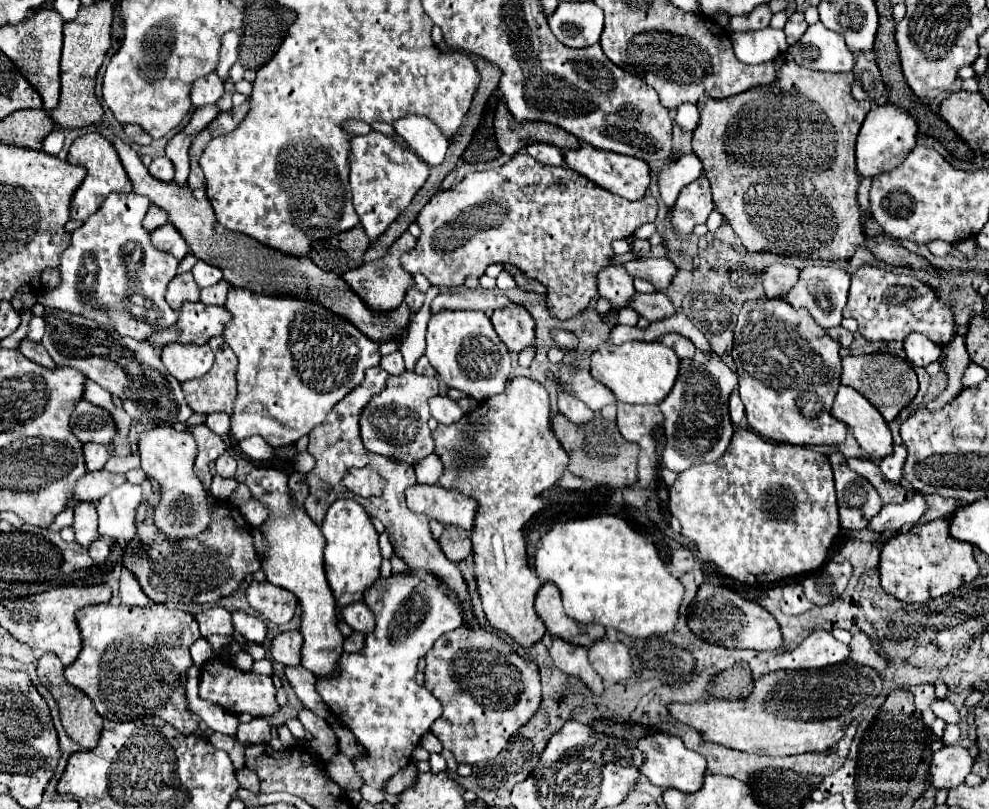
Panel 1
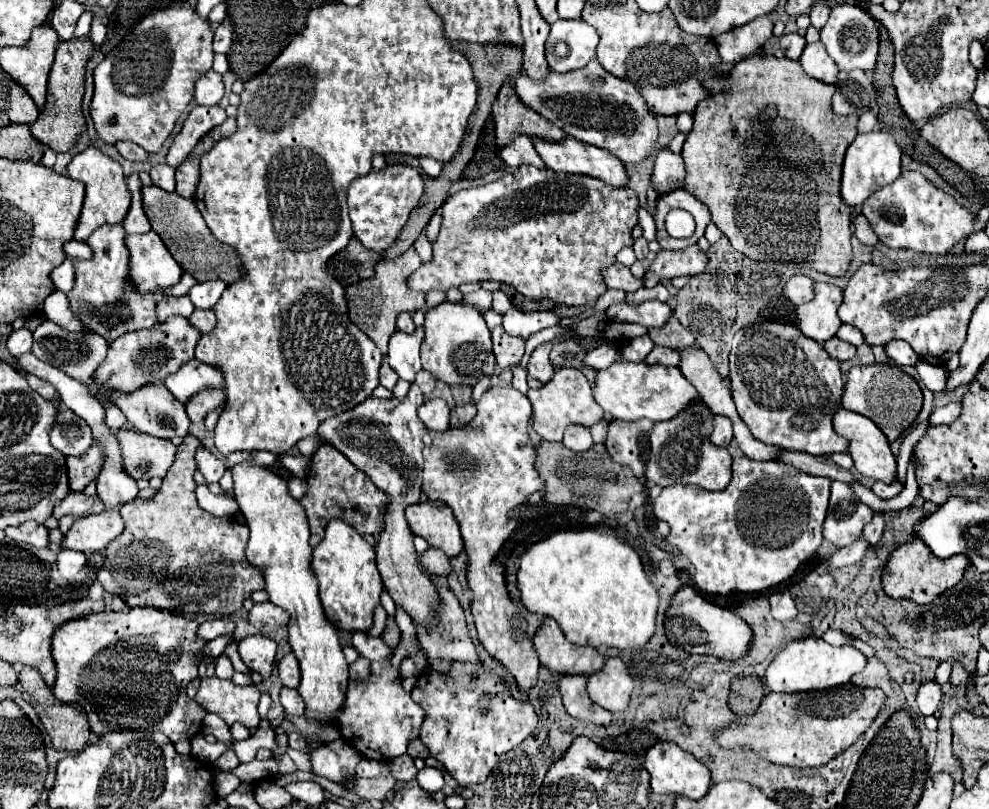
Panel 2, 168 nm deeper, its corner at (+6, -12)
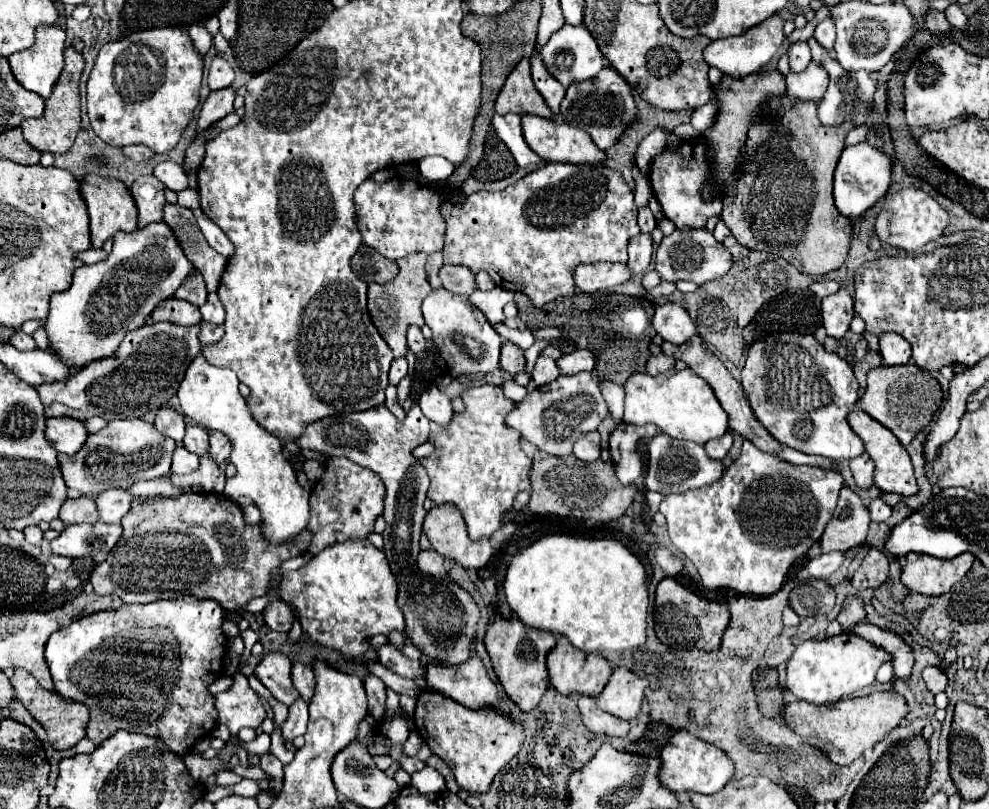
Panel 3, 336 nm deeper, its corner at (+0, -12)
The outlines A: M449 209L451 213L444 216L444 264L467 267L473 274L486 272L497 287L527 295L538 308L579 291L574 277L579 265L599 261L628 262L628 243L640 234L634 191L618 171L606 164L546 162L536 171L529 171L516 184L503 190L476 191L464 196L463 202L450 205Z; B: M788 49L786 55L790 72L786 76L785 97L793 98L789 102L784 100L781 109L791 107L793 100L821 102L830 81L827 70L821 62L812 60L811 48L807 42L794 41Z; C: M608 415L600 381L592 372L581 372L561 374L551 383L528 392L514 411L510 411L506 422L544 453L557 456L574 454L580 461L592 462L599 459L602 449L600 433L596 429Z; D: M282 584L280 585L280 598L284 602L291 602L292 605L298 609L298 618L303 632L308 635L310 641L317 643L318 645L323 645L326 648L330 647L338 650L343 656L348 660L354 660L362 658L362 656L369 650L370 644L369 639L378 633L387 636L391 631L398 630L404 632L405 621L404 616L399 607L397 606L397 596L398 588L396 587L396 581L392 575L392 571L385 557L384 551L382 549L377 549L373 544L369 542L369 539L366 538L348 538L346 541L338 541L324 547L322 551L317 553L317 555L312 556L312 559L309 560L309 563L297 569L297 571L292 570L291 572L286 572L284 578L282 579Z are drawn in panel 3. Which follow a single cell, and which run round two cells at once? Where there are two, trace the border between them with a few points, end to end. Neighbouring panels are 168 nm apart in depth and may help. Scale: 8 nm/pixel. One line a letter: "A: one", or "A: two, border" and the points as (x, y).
A: one
B: two, border (812, 60), (799, 72), (790, 72)
C: two, border (596, 430), (585, 431), (572, 444), (572, 453)
D: one

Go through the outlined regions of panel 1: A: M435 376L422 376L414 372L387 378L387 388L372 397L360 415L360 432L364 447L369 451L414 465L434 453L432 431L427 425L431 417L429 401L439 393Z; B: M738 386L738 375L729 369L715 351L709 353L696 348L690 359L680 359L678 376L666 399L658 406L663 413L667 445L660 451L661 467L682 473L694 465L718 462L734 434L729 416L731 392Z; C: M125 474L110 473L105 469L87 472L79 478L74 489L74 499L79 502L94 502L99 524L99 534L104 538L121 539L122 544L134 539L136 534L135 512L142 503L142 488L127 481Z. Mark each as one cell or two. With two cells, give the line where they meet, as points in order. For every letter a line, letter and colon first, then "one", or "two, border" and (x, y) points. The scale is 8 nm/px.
A: one
B: one
C: two, border (126, 482), (122, 482), (112, 488), (95, 503)

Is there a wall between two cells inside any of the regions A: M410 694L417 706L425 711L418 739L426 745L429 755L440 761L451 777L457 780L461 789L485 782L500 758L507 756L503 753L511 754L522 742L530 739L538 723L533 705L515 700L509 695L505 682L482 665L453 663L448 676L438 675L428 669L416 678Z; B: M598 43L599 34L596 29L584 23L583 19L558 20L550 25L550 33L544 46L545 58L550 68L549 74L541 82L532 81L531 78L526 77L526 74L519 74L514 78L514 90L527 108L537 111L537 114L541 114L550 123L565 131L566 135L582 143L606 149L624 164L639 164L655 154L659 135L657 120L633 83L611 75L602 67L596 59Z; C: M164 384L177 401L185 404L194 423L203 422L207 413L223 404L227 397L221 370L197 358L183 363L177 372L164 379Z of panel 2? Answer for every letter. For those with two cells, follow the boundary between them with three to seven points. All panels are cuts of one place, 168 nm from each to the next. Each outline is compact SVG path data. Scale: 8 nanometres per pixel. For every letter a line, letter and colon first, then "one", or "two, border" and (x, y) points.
A: one
B: two, border (595, 59), (593, 58), (584, 66), (574, 70), (562, 73), (555, 70), (550, 71)
C: two, border (224, 388), (202, 390), (195, 394), (186, 404)

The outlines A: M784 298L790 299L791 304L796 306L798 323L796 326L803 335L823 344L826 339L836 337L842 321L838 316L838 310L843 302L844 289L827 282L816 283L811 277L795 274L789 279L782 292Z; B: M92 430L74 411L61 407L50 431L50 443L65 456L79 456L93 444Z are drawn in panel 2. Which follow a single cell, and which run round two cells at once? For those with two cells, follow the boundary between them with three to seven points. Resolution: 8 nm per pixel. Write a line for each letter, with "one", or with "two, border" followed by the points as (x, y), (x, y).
A: two, border (816, 283), (813, 288), (813, 297), (796, 306)
B: one

